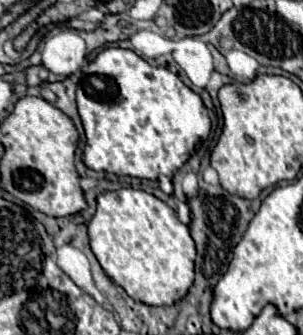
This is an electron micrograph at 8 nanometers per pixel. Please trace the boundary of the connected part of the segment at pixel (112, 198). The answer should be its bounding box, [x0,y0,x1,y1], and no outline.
[89,188,195,306]

